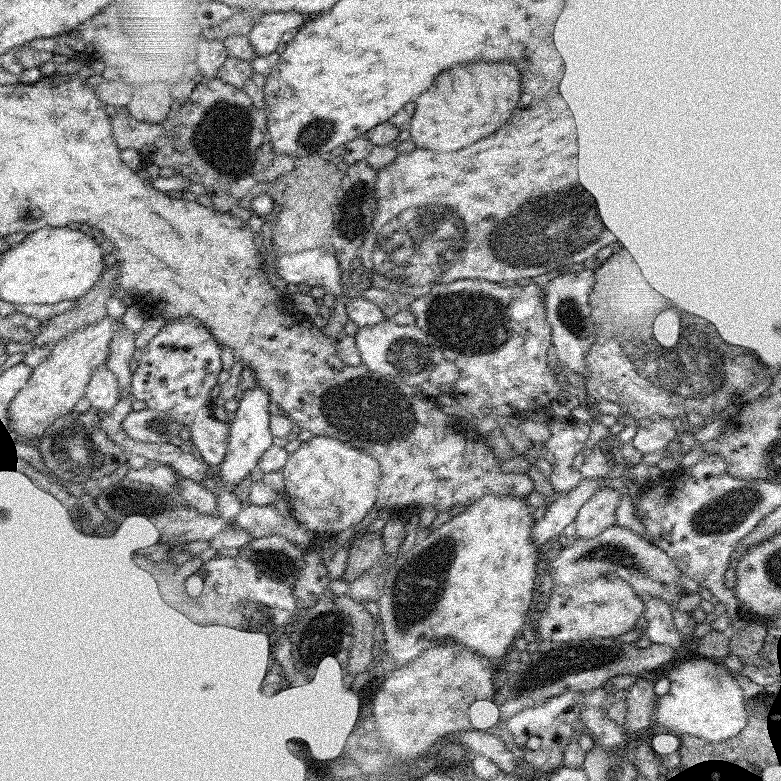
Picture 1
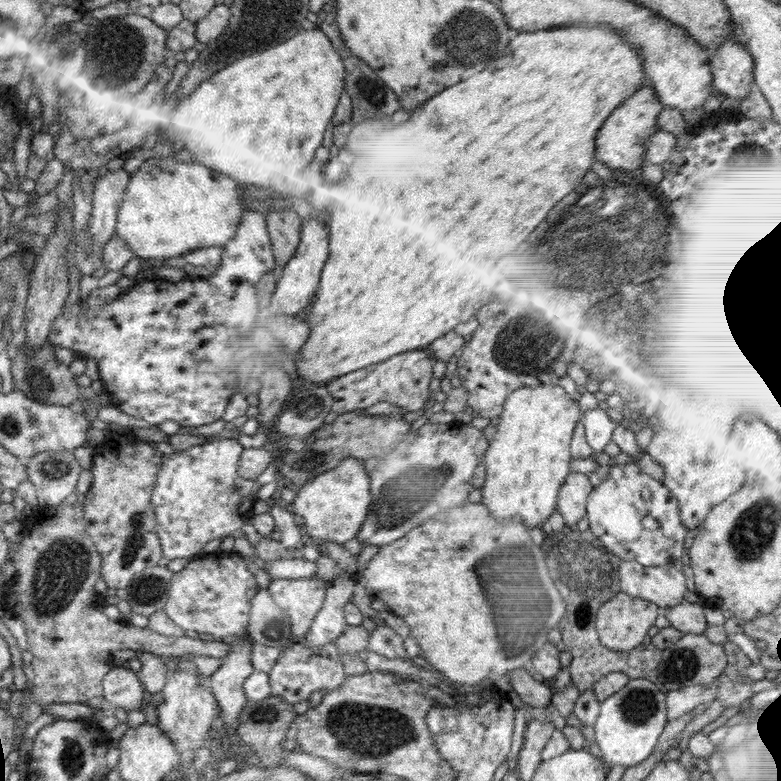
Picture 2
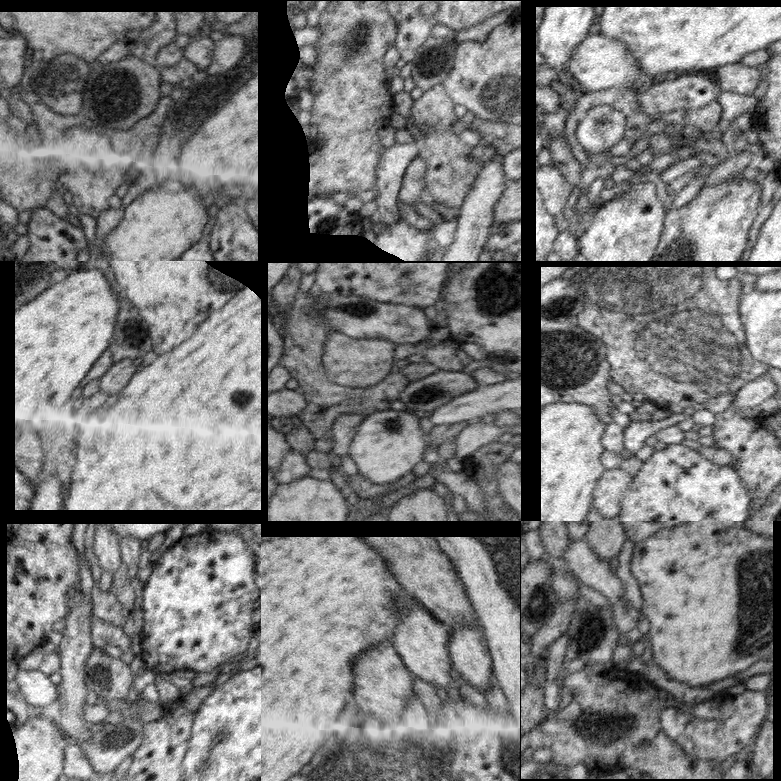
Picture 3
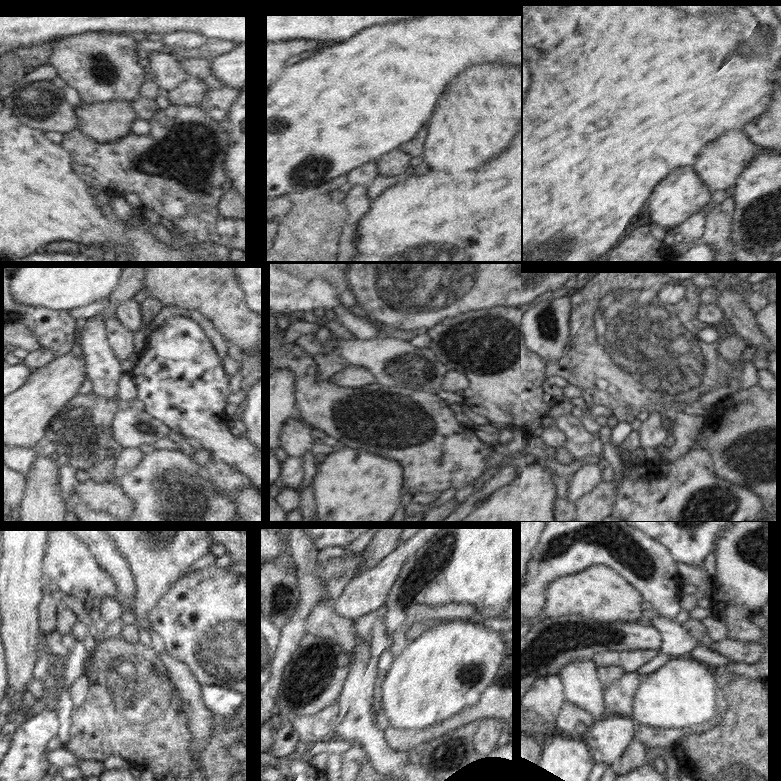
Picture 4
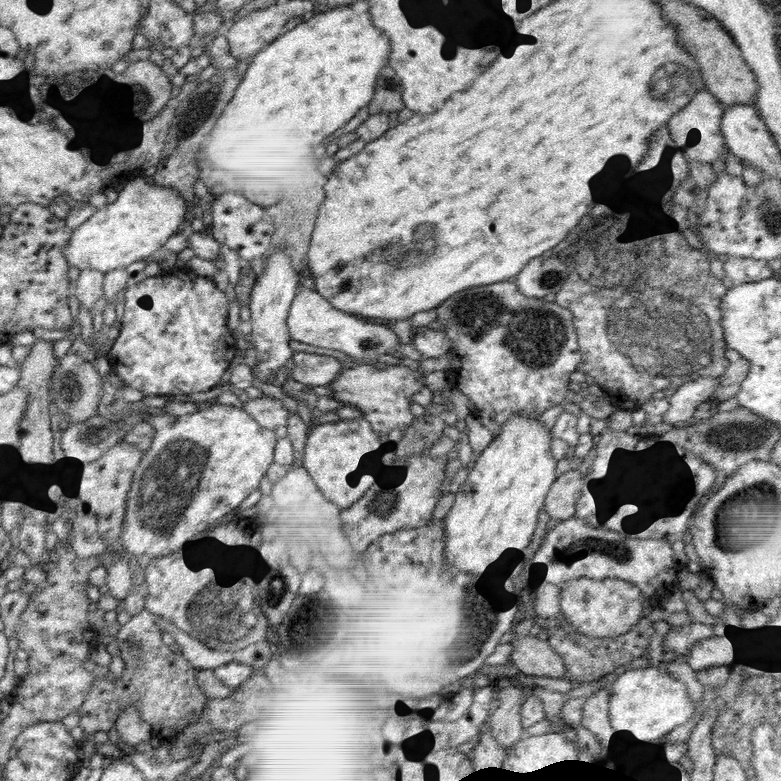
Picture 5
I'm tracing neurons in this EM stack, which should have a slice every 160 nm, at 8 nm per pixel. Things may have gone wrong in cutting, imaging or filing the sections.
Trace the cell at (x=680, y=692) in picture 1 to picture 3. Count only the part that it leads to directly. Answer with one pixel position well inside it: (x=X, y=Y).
(x=390, y=442)

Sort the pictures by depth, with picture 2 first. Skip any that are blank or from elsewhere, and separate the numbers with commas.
2, 3, 5, 4, 1

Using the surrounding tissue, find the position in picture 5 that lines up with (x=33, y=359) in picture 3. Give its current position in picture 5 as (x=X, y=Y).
(x=281, y=103)

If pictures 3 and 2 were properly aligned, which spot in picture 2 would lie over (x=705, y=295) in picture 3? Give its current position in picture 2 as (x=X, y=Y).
(x=661, y=263)

